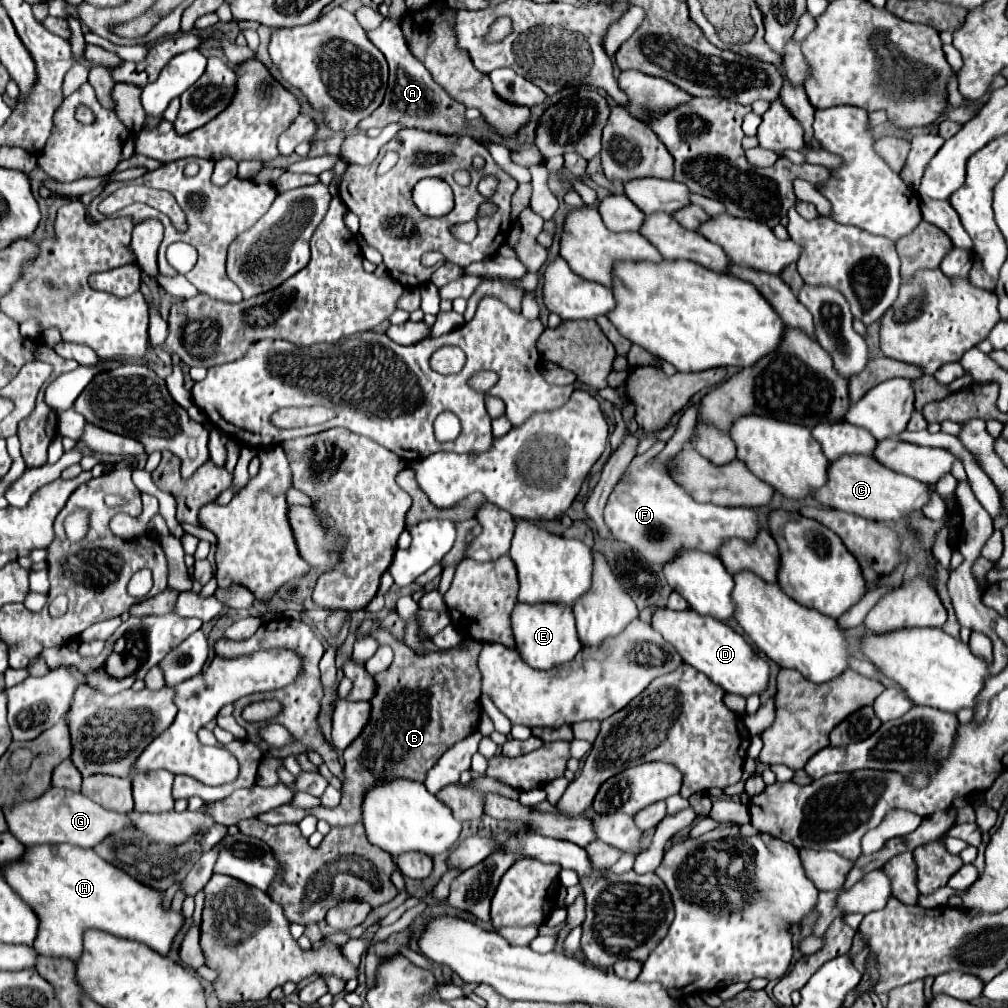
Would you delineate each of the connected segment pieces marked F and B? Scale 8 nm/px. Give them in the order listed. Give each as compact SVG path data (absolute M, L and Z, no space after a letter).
M660 440L644 455L636 455L628 465L620 483L608 497L608 503L604 507L604 523L610 535L622 543L628 543L642 557L658 565L670 561L680 549L698 549L706 553L716 553L722 541L728 537L752 541L758 531L758 517L752 509L698 503L684 487L676 485L660 469L648 465L648 459L659 454L666 443Z
M466 639L470 643L468 651L458 651L458 649L450 649L450 651L442 651L442 653L426 653L426 655L418 655L412 649L408 649L406 645L398 643L394 649L394 661L392 665L382 671L376 673L376 685L378 691L374 695L372 703L372 715L370 715L370 725L364 729L362 737L356 739L352 745L346 747L344 751L344 775L345 780L342 782L342 797L340 805L336 809L324 809L324 807L316 807L316 809L294 809L290 805L282 805L276 807L264 815L258 815L260 821L268 823L268 825L280 825L280 823L300 823L304 819L304 815L314 815L316 819L324 819L328 821L332 827L334 825L354 825L358 821L362 821L362 797L364 791L374 785L374 783L388 783L392 779L398 777L406 777L412 781L424 781L426 773L436 765L436 761L442 757L444 751L448 751L456 741L468 737L470 733L474 733L478 729L478 721L480 721L480 685L482 685L482 675L476 667L478 661L478 653L482 649L482 643L476 643L472 639Z

